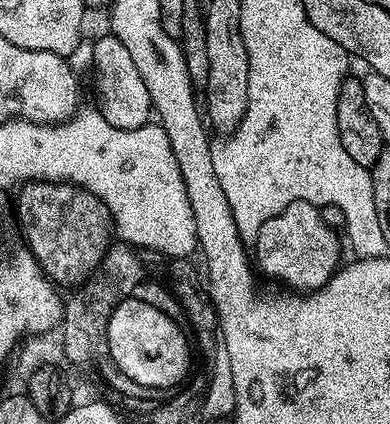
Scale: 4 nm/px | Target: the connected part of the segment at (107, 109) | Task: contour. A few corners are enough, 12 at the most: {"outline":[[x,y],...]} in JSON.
{"outline":[[93,47],[99,110],[109,126],[146,126],[153,108],[129,49]]}

